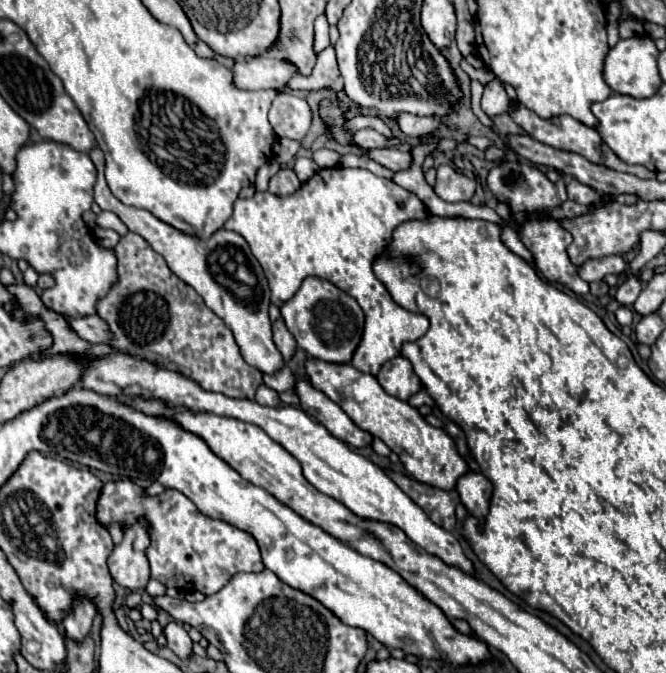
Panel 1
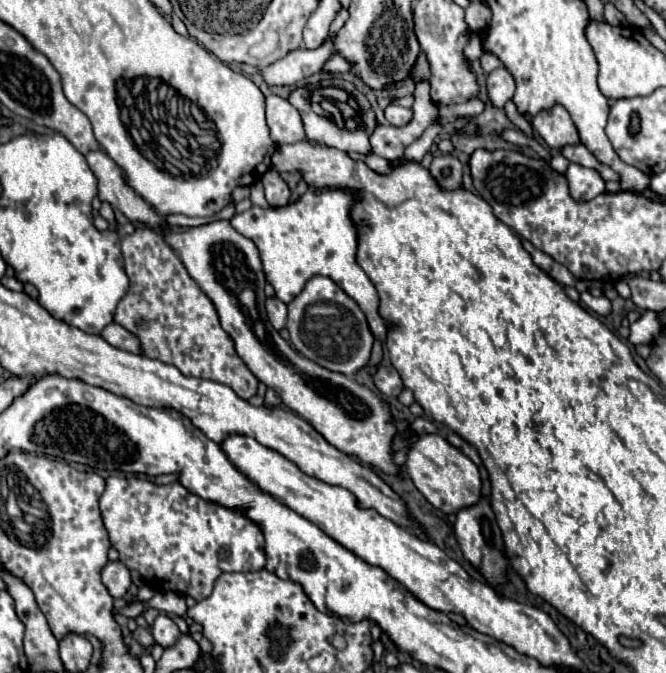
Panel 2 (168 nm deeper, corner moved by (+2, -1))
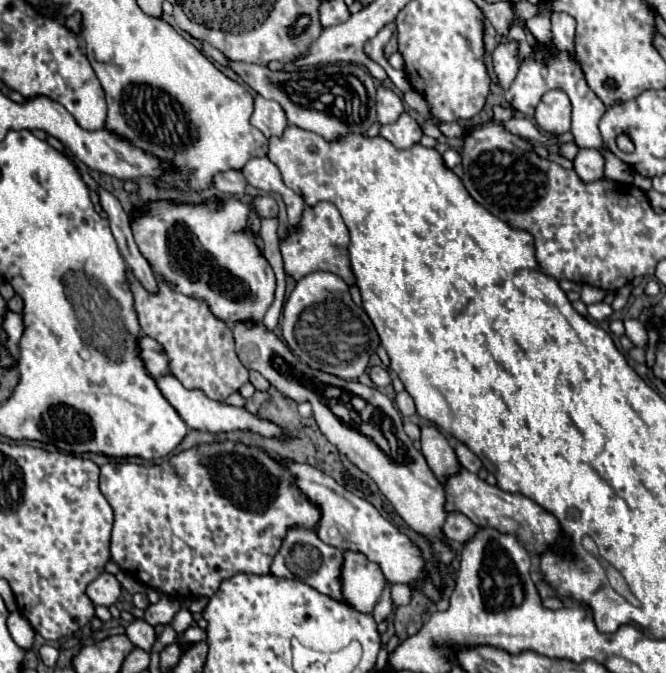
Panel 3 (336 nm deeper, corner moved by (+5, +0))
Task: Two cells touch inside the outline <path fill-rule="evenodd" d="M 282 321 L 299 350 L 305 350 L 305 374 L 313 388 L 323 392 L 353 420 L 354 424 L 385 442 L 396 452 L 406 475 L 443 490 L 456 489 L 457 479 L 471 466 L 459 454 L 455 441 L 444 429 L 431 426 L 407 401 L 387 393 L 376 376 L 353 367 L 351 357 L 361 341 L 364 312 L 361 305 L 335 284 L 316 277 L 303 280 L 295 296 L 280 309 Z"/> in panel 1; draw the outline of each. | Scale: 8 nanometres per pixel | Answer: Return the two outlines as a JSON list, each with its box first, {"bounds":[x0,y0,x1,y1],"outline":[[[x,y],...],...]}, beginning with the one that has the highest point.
[{"bounds":[280,277,364,364],"outline":[[[307,277],[303,280],[295,296],[285,302],[280,309],[282,321],[285,327],[292,334],[299,350],[305,350],[305,356],[317,358],[324,362],[333,362],[336,364],[350,363],[353,352],[361,341],[364,327],[364,312],[361,305],[345,291],[337,288],[335,284],[327,280],[316,277]]]},{"bounds":[305,356,471,490],"outline":[[[305,356],[305,374],[313,388],[323,392],[353,420],[354,424],[385,442],[389,451],[396,452],[406,475],[418,482],[443,490],[456,489],[457,479],[471,466],[459,454],[455,441],[444,429],[431,426],[407,401],[387,393],[376,376],[357,370],[350,363],[336,364]]]}]

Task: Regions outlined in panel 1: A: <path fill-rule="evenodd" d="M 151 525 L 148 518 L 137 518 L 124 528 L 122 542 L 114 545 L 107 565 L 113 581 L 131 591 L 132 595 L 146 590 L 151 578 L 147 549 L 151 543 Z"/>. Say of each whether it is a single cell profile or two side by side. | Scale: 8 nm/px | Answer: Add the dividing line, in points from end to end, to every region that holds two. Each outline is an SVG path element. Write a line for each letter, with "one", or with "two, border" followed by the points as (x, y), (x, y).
A: one

